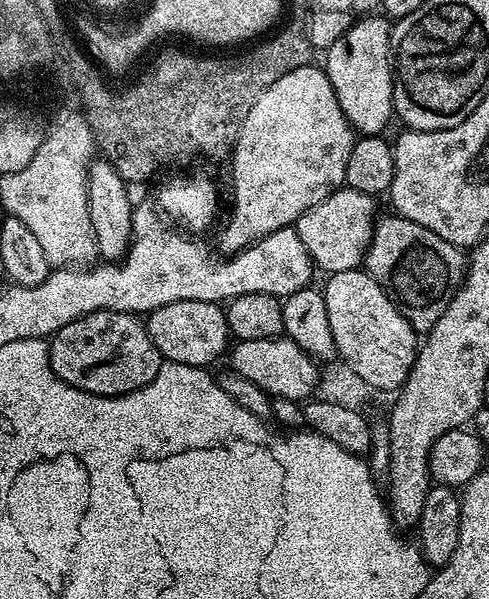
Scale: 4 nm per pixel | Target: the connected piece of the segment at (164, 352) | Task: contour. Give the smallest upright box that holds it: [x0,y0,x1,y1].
[144,301,232,367]

